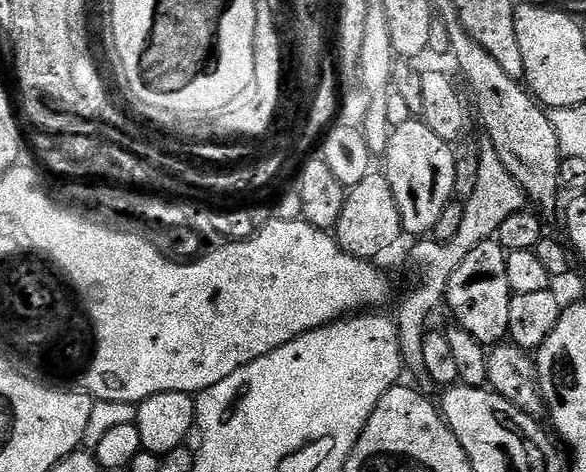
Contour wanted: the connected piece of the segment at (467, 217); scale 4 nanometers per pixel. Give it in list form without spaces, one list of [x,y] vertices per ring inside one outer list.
[[[487,135],[478,140],[479,162],[475,189],[463,201],[462,223],[452,240],[440,243],[433,238],[419,239],[411,252],[410,258],[418,272],[418,284],[408,291],[398,306],[398,314],[394,320],[399,328],[400,351],[402,352],[404,367],[407,373],[412,373],[414,384],[421,394],[433,395],[436,385],[425,365],[423,340],[428,331],[427,322],[439,304],[443,303],[447,295],[450,276],[458,270],[458,265],[466,260],[478,246],[491,241],[507,217],[515,212],[527,209],[528,201],[524,190],[514,180],[514,176],[507,171],[506,166],[499,159],[498,150]]]

